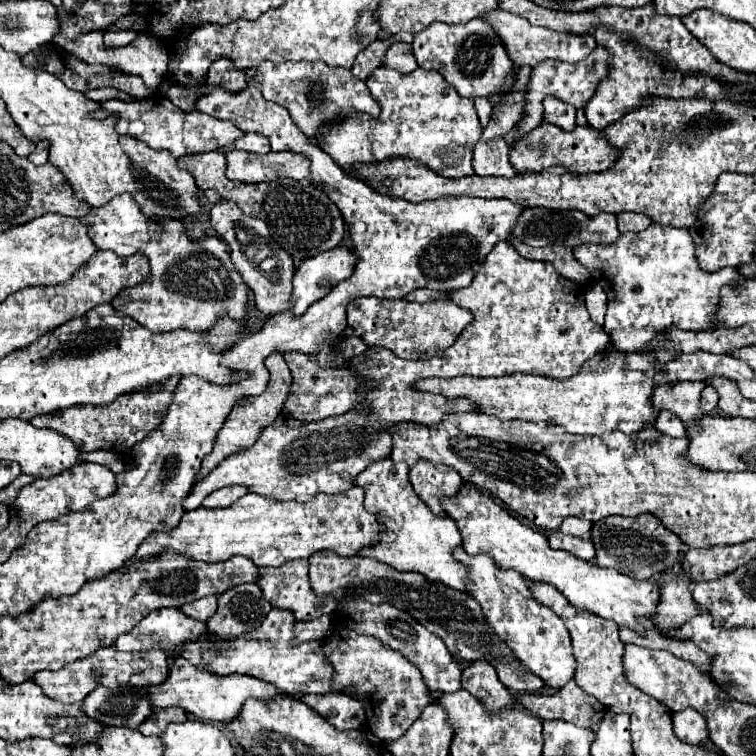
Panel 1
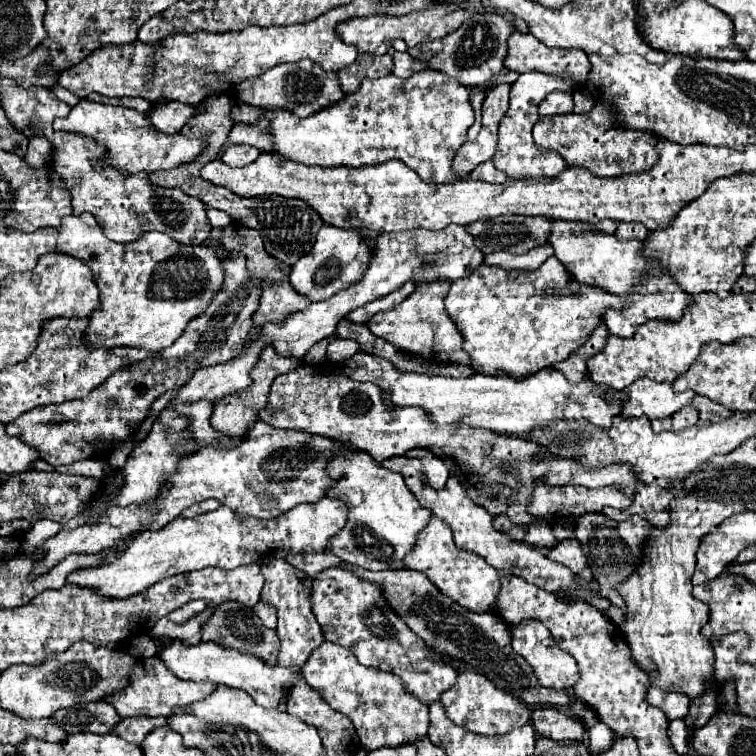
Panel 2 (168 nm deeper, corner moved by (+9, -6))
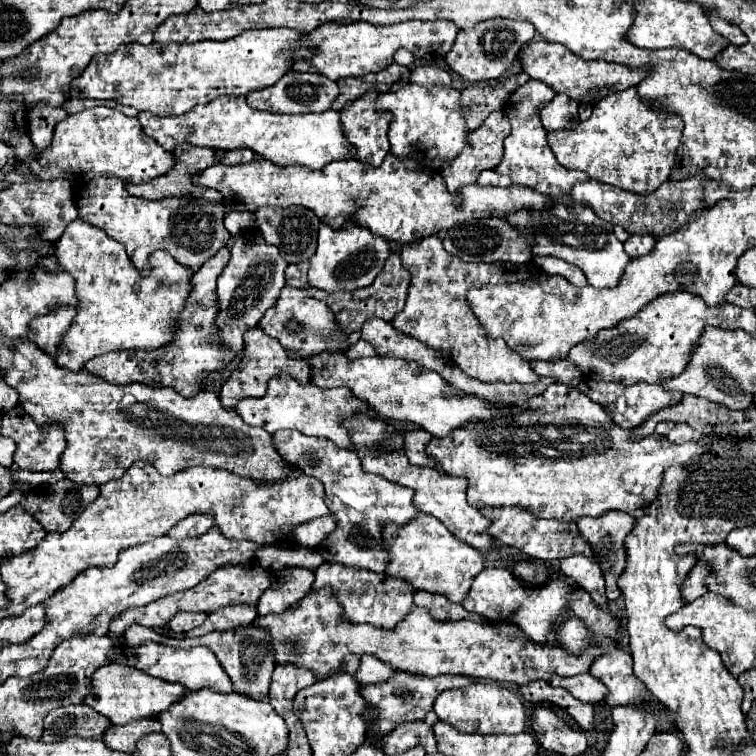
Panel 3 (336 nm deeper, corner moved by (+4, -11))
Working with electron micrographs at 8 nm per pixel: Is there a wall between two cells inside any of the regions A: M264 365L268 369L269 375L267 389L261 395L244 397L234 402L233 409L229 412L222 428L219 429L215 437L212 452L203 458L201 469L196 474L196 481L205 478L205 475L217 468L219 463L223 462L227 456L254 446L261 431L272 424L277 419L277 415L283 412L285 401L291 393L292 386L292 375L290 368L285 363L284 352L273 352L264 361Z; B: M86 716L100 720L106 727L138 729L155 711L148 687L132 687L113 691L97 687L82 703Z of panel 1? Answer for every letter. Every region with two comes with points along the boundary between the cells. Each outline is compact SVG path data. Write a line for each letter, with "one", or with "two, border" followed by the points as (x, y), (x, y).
A: one
B: one

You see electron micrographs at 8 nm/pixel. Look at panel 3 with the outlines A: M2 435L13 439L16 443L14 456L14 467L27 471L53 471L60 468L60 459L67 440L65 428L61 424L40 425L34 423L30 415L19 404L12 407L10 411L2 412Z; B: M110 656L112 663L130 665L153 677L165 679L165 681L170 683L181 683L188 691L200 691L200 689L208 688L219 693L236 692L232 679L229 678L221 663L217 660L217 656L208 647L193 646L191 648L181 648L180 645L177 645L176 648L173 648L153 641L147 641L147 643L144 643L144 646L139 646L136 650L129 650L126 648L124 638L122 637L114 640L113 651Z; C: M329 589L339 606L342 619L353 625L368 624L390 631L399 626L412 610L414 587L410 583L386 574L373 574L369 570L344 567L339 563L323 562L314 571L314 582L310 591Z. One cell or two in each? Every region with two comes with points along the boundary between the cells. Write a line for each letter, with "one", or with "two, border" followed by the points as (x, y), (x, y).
A: one
B: one
C: one

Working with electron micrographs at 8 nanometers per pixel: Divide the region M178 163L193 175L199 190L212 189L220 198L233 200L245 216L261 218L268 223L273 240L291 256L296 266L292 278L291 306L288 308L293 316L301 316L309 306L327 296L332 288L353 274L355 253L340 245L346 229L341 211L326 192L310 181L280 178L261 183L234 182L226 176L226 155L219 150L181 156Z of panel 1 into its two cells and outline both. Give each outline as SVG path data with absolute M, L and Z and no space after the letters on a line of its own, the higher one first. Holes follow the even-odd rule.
M219 150L181 156L178 163L193 175L199 190L212 189L220 198L233 200L245 216L261 218L268 223L273 240L291 256L296 267L306 258L336 248L344 238L346 223L341 211L326 192L310 181L280 178L261 183L234 182L226 176L226 155Z
M342 245L332 248L328 252L323 252L322 254L317 254L317 256L303 260L301 265L296 267L296 272L294 272L292 278L291 306L288 308L288 311L293 316L301 316L309 306L327 296L337 284L343 280L348 280L353 274L355 263L356 257L354 251Z

